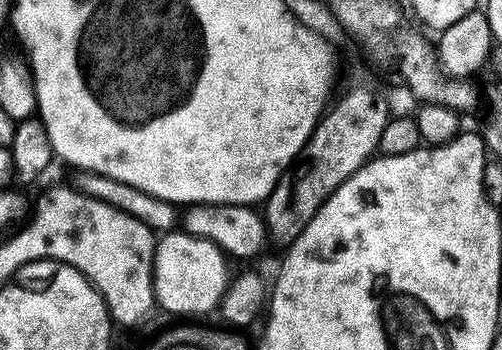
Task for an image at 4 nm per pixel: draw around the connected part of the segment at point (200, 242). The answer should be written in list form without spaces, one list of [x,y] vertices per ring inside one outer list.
[[[184,232],[162,233],[157,238],[157,250],[153,253],[153,293],[156,305],[173,314],[216,311],[231,278],[225,261],[226,255],[211,240]]]

